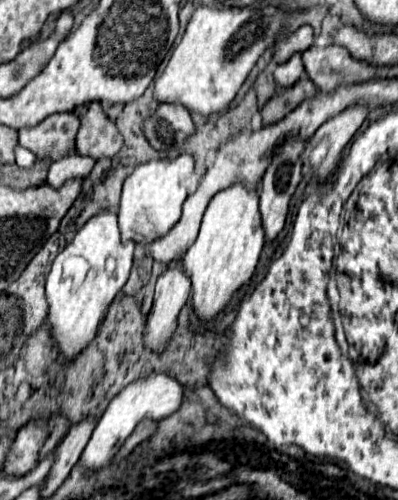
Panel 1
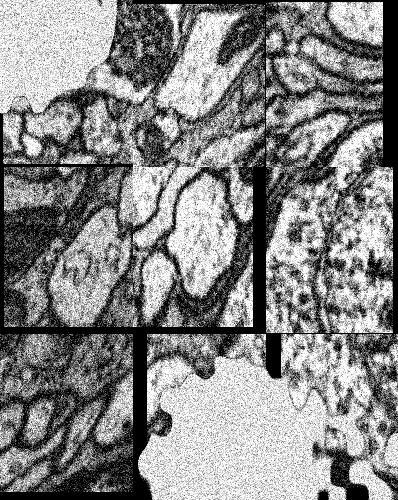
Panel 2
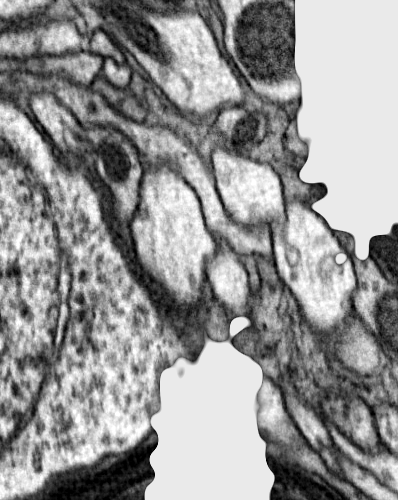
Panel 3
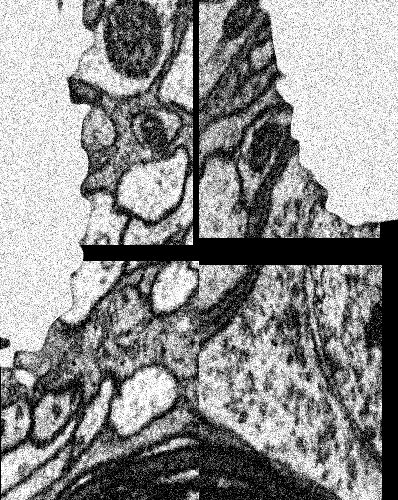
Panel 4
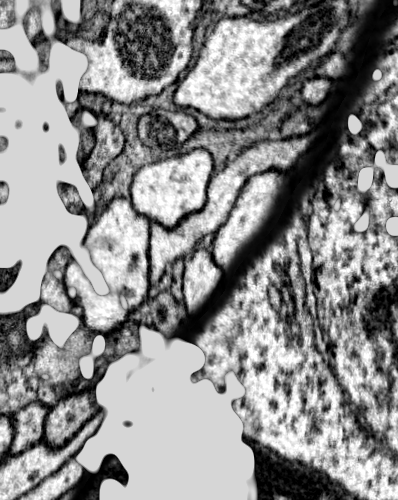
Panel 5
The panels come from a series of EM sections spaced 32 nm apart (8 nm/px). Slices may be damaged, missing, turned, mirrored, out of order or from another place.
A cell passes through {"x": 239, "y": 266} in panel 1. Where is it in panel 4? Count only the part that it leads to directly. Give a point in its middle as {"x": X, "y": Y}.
{"x": 216, "y": 223}

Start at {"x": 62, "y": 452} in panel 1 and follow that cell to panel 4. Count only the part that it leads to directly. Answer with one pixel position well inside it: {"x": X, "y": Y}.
{"x": 91, "y": 425}

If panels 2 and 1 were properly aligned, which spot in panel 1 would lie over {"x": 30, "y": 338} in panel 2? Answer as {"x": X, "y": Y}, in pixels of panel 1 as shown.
{"x": 32, "y": 346}

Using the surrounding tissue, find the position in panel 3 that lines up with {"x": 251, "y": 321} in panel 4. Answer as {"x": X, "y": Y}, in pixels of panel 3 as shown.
{"x": 135, "y": 304}

